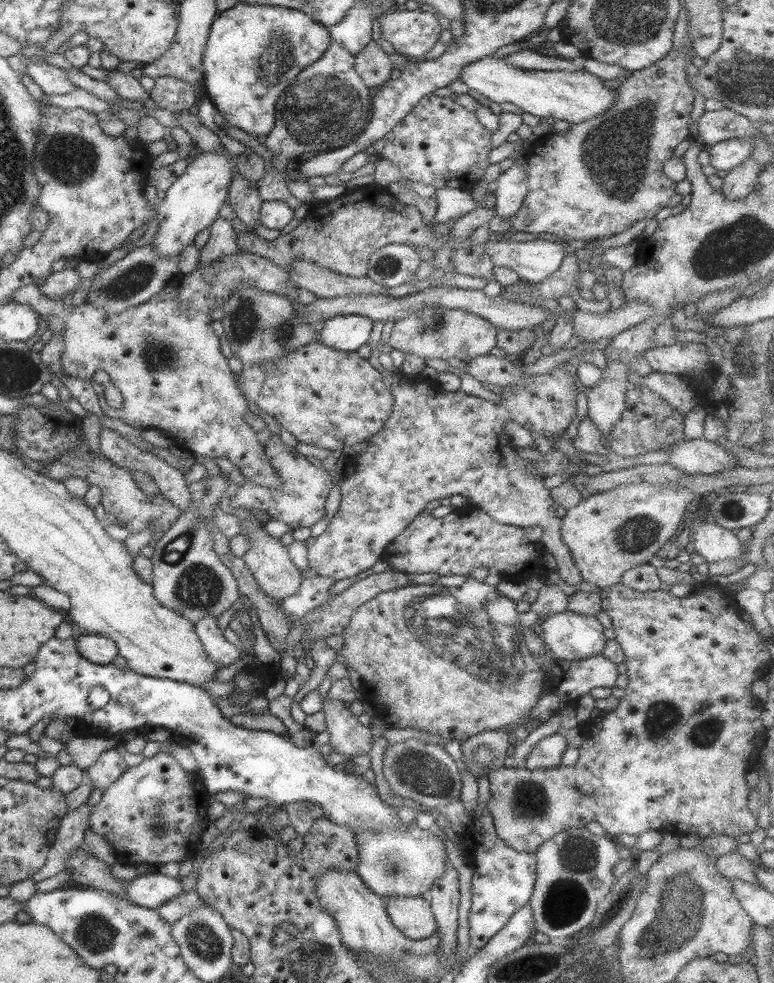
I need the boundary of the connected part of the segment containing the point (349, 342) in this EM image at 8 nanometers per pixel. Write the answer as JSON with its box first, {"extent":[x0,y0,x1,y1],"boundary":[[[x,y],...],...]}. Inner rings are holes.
{"extent":[317,316,372,351],"boundary":[[[334,316],[323,322],[317,340],[333,350],[356,351],[368,340],[372,325],[367,316]]]}

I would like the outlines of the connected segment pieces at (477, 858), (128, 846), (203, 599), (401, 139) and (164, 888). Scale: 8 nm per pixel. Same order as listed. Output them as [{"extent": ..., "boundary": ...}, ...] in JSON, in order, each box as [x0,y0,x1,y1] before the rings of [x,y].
[{"extent":[462,807,535,951],"boundary":[[[483,807],[481,817],[471,821],[462,831],[468,866],[473,871],[471,878],[471,908],[469,908],[469,943],[471,951],[483,947],[519,908],[528,905],[535,872],[535,855],[513,850],[495,834],[489,809]]]},{"extent":[89,753,208,867],"boundary":[[[155,753],[136,766],[123,771],[102,792],[101,799],[89,810],[89,830],[102,836],[114,849],[120,862],[127,865],[151,864],[157,867],[167,862],[182,862],[197,852],[201,834],[208,826],[206,788],[195,772],[185,771],[169,753]]]},{"extent":[150,474,240,625],"boundary":[[[223,474],[210,476],[208,480],[189,479],[188,489],[191,504],[187,506],[187,510],[181,511],[179,518],[159,538],[152,550],[150,585],[155,600],[161,606],[175,610],[194,625],[205,616],[218,617],[235,600],[239,600],[240,592],[231,571],[214,554],[208,532],[208,525],[214,517],[214,505],[219,506],[220,498],[227,489]]]},{"extent":[379,94,492,192],"boundary":[[[428,94],[419,99],[419,102],[397,122],[385,136],[383,136],[383,148],[379,158],[385,158],[397,166],[405,180],[422,182],[431,186],[434,190],[449,187],[470,192],[483,176],[485,168],[489,165],[487,156],[492,149],[490,141],[491,132],[485,130],[477,122],[475,113],[467,111],[450,97],[439,97]]]},{"extent":[124,872,183,909],"boundary":[[[156,872],[137,875],[126,882],[124,892],[131,904],[145,909],[157,909],[165,902],[178,898],[183,890],[178,876],[169,878]]]}]

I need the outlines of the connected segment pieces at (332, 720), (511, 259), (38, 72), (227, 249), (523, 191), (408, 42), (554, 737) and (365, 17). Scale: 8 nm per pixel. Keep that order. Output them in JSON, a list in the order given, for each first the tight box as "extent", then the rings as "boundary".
[{"extent":[321,696,371,759],"boundary":[[[325,696],[321,702],[321,711],[329,733],[331,748],[335,754],[342,754],[351,759],[359,754],[368,754],[371,748],[371,731],[368,726],[361,725],[357,717],[345,708],[343,702],[331,700]]]},{"extent":[485,237,568,283],"boundary":[[[550,237],[526,242],[503,239],[485,244],[493,266],[509,268],[530,283],[539,283],[553,274],[568,251],[567,243]]]},{"extent":[25,64,77,95],"boundary":[[[26,64],[25,73],[44,94],[57,95],[69,92],[77,93],[75,85],[68,79],[68,76],[55,66],[49,64]]]},{"extent":[197,215,241,267],"boundary":[[[217,215],[216,220],[209,225],[210,235],[199,252],[197,267],[211,263],[223,255],[241,254],[236,244],[236,234],[229,223]]]},{"extent":[494,161,527,219],"boundary":[[[523,161],[514,162],[496,178],[494,193],[495,212],[498,218],[509,219],[519,209],[527,195],[527,173]]]},{"extent":[379,7,441,59],"boundary":[[[393,7],[379,15],[381,38],[398,54],[415,59],[423,57],[437,42],[441,26],[431,11],[400,11]]]},{"extent":[524,731,567,771],"boundary":[[[559,731],[541,738],[525,756],[524,767],[529,771],[557,767],[567,747],[564,733]]]},{"extent":[326,2,376,56],"boundary":[[[360,2],[359,5],[349,8],[349,12],[343,18],[326,27],[330,36],[330,42],[337,42],[347,52],[354,56],[362,50],[371,40],[372,19],[376,9],[371,2]]]}]

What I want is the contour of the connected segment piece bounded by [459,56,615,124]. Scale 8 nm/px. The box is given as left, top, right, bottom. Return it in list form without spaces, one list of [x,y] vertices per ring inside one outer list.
[[[494,56],[484,57],[465,66],[459,74],[459,80],[469,89],[483,94],[497,104],[511,102],[527,114],[541,119],[551,117],[554,121],[565,120],[568,124],[590,120],[605,112],[615,102],[614,83],[608,83],[589,72],[523,71],[507,65],[503,58]]]

